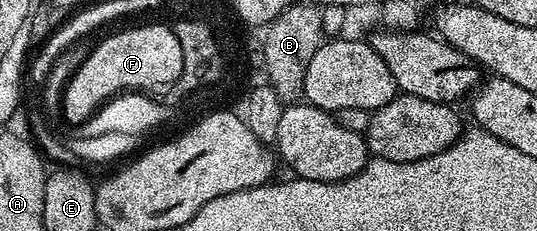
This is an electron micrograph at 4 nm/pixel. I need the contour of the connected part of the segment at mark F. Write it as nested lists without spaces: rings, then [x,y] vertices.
[[[148,24],[133,28],[125,33],[116,33],[113,37],[106,38],[97,49],[93,48],[76,73],[69,78],[64,88],[62,117],[72,127],[81,125],[106,101],[125,91],[154,91],[152,89],[160,89],[163,85],[172,87],[179,82],[182,75],[182,47],[178,47],[178,39],[169,26]]]

